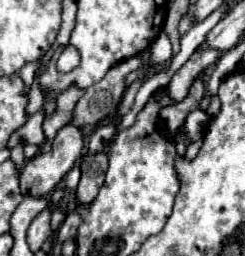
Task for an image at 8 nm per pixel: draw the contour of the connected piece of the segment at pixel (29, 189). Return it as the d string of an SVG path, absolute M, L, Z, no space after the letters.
M75 124L63 126L49 152L37 154L21 170L23 196L49 196L59 180L81 160L83 128Z

